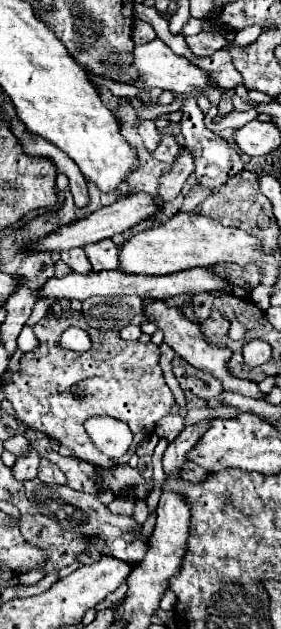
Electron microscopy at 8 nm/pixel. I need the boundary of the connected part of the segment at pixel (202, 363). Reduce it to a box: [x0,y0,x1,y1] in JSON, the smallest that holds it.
[145,301,263,399]

